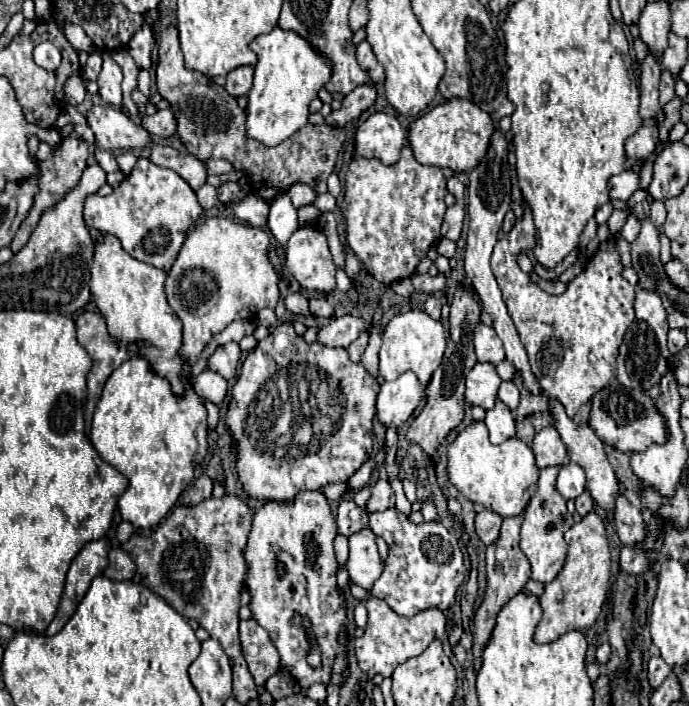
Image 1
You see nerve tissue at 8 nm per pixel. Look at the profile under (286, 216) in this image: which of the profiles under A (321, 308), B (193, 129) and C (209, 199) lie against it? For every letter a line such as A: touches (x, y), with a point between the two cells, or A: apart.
A: apart
B: touches (276, 197)
C: apart

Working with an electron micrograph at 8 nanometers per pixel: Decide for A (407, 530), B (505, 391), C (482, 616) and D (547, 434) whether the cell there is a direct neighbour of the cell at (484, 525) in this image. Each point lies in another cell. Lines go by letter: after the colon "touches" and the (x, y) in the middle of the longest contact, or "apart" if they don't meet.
A: apart
B: apart
C: touches (499, 534)
D: apart

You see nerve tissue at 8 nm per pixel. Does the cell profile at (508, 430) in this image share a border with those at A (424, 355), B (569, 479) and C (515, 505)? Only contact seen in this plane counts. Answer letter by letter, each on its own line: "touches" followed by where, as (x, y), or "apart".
A: apart
B: apart
C: touches (489, 436)

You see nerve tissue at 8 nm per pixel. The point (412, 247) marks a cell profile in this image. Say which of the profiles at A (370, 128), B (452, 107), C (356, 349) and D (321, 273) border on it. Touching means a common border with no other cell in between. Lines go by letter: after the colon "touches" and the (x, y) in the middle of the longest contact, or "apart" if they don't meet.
A: touches (380, 159)
B: touches (418, 160)
C: apart
D: apart

